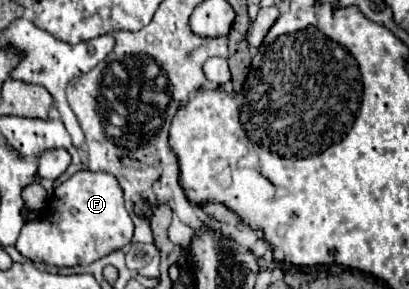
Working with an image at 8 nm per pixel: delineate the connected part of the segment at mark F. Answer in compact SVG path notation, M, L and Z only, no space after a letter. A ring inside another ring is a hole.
M76 172L54 190L48 208L50 212L44 218L24 224L16 242L18 252L32 262L44 262L56 268L88 266L124 248L134 236L134 224L124 208L118 178L106 172Z

